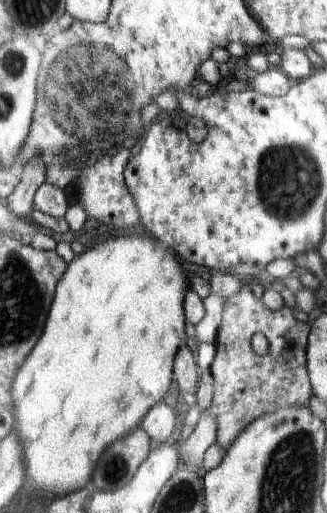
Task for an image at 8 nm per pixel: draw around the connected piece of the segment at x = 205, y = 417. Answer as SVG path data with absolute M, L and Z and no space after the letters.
M204 410L200 414L200 421L196 424L194 432L184 440L183 446L178 447L181 462L186 462L186 466L202 475L204 473L204 454L215 443L216 418L208 410Z

